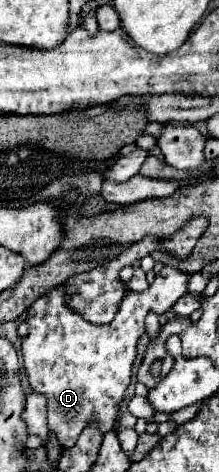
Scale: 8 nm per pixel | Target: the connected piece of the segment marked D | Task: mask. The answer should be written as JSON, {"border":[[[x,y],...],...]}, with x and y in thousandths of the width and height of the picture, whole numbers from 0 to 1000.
{"border":[[[749,564],[667,619],[571,621],[539,665],[484,691],[384,682],[384,674],[311,657],[283,606],[219,614],[128,653],[119,682],[137,703],[100,720],[110,784],[146,826],[201,835],[219,847],[219,911],[265,928],[283,949],[329,949],[411,894],[438,894],[466,919],[521,907],[530,877],[594,814],[667,665],[703,661],[731,669],[767,661],[858,619],[840,614],[858,589],[858,581]]]}

